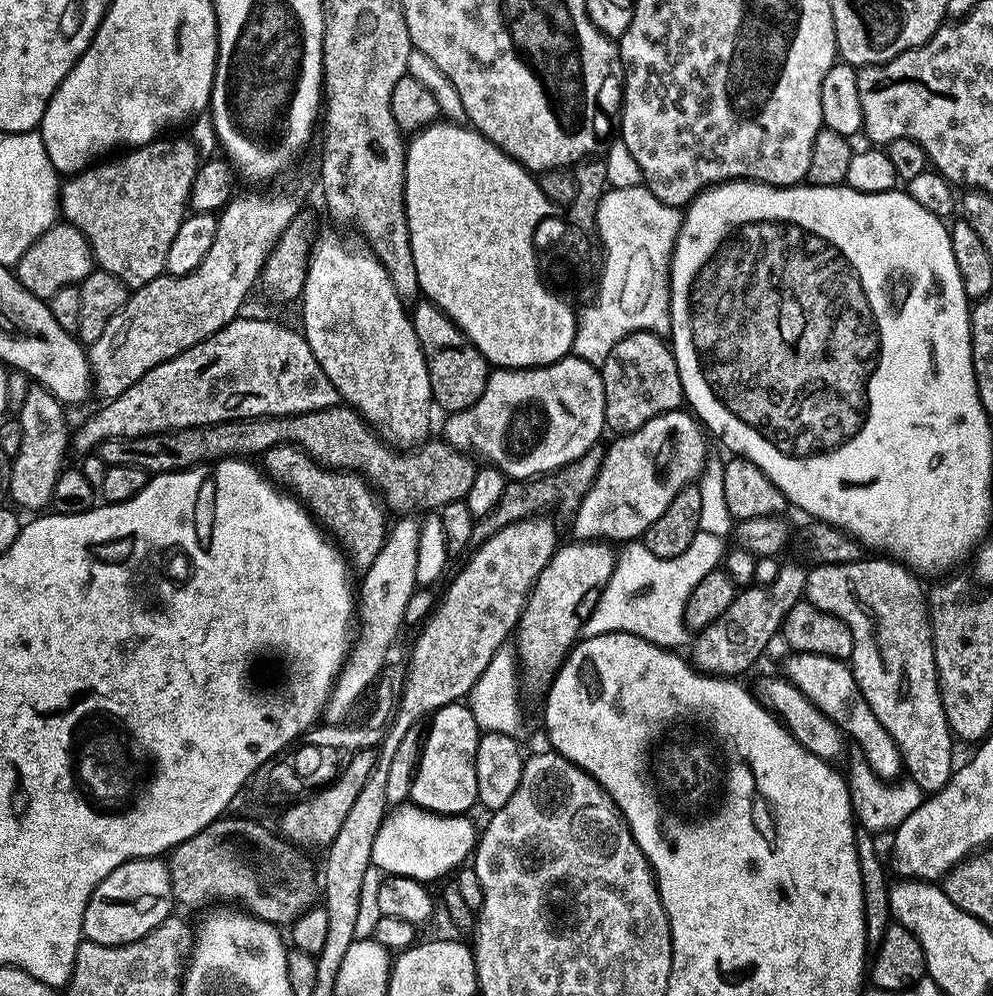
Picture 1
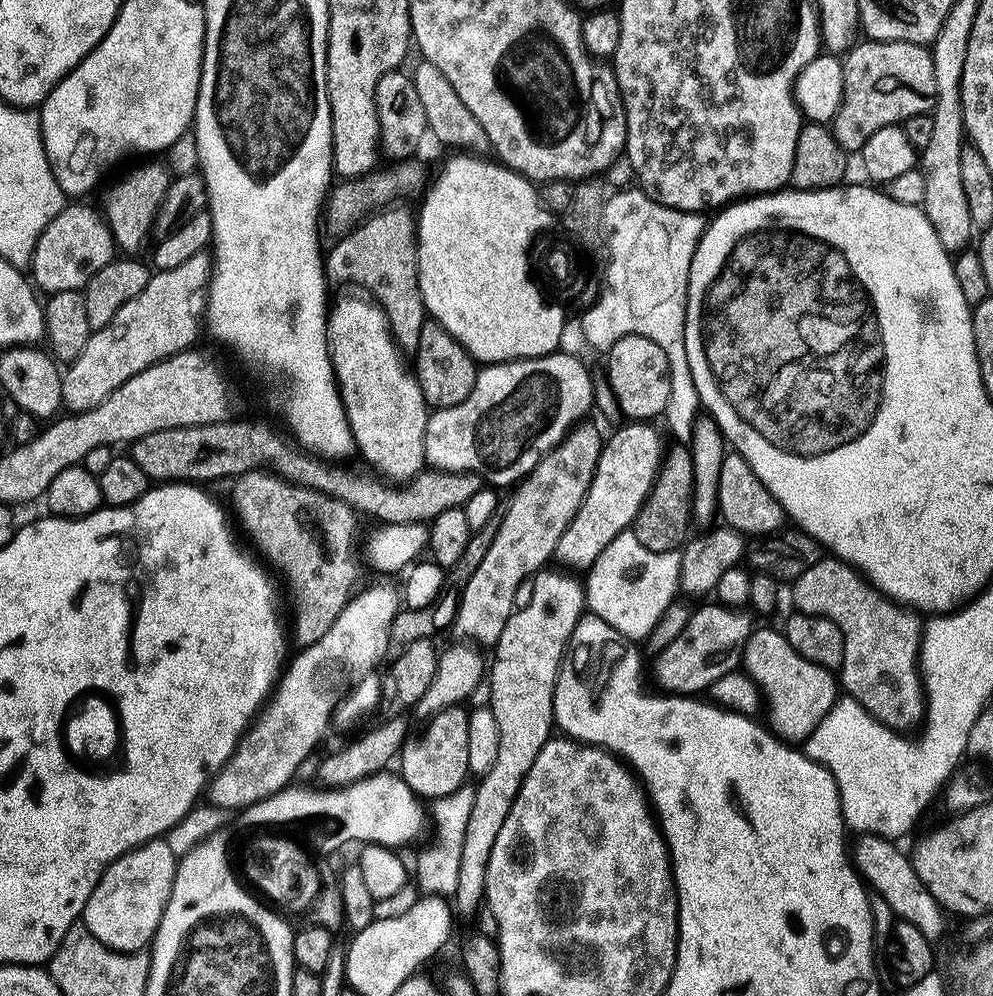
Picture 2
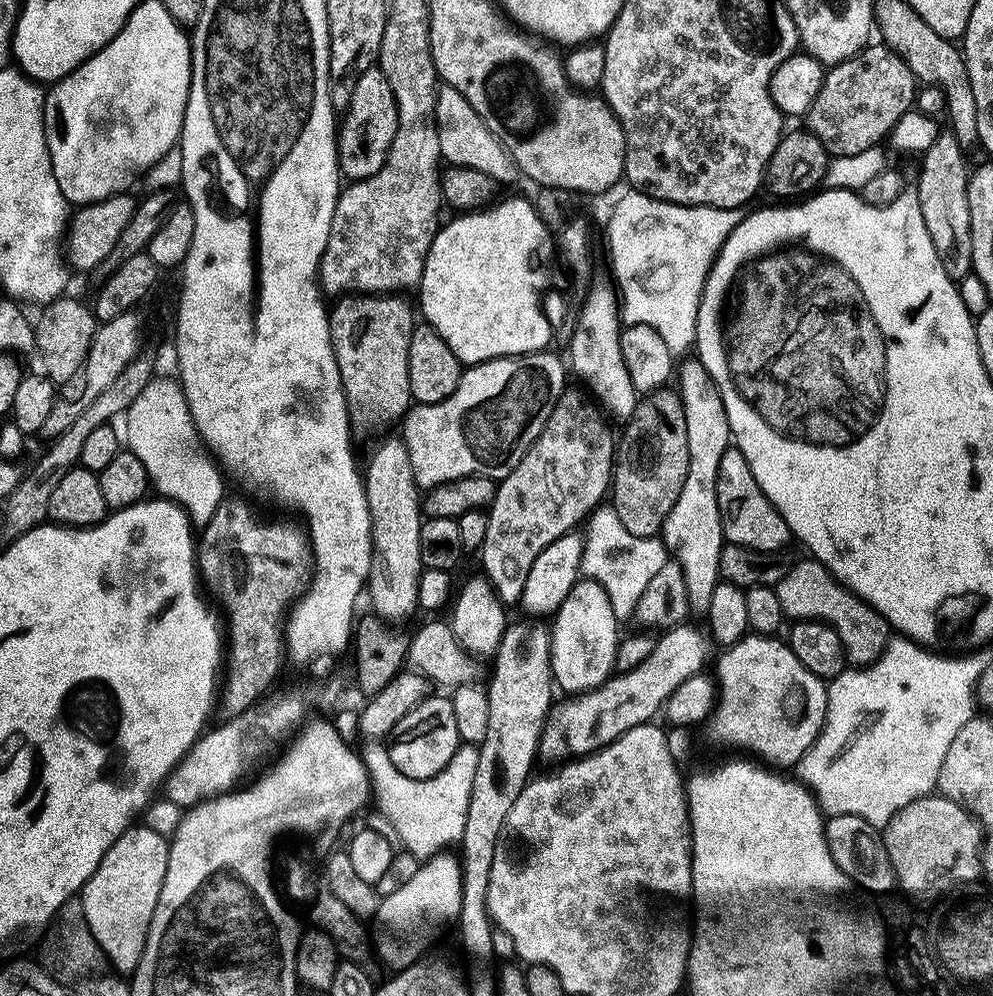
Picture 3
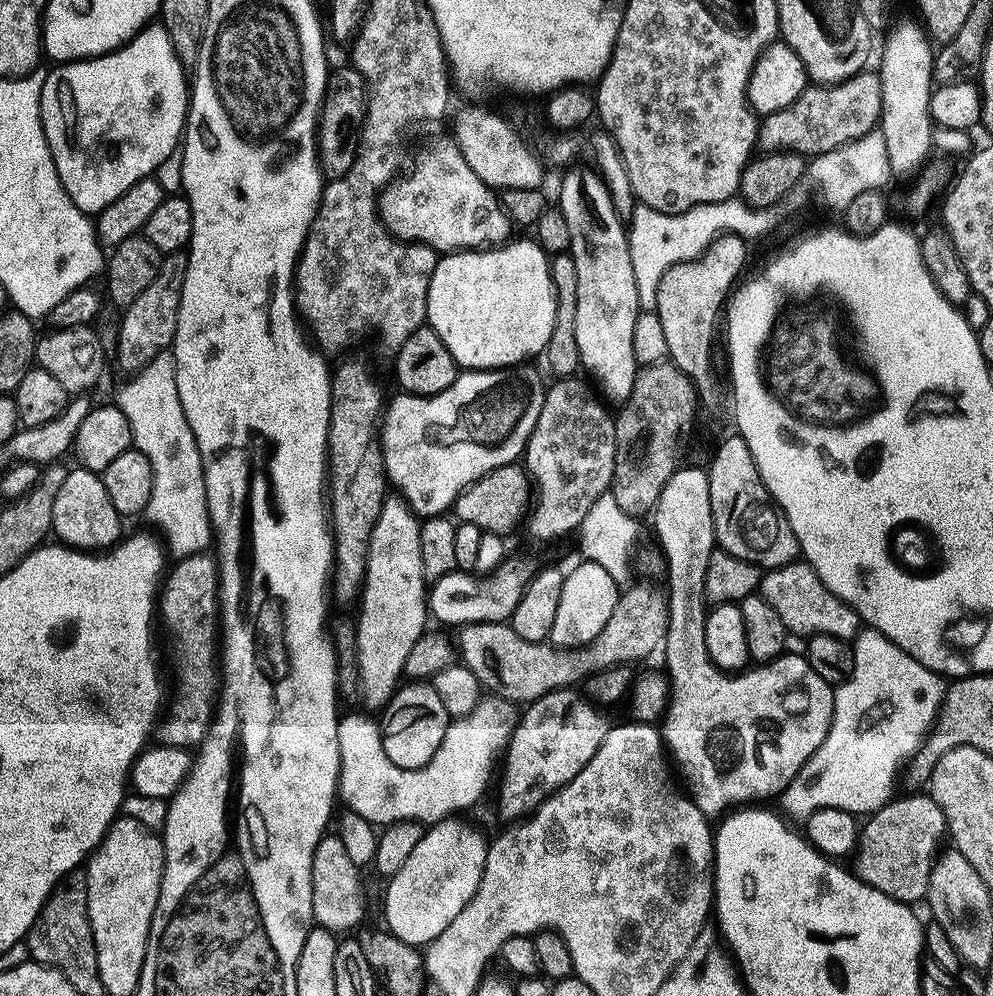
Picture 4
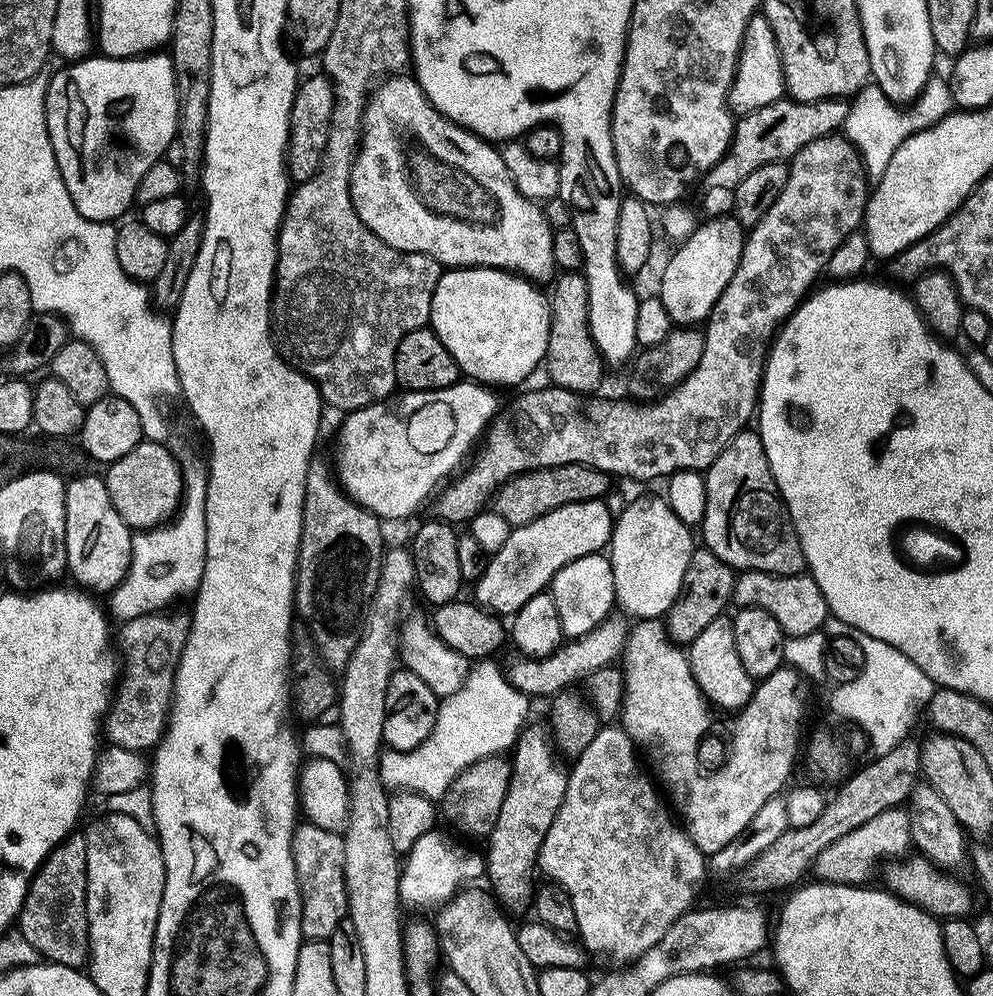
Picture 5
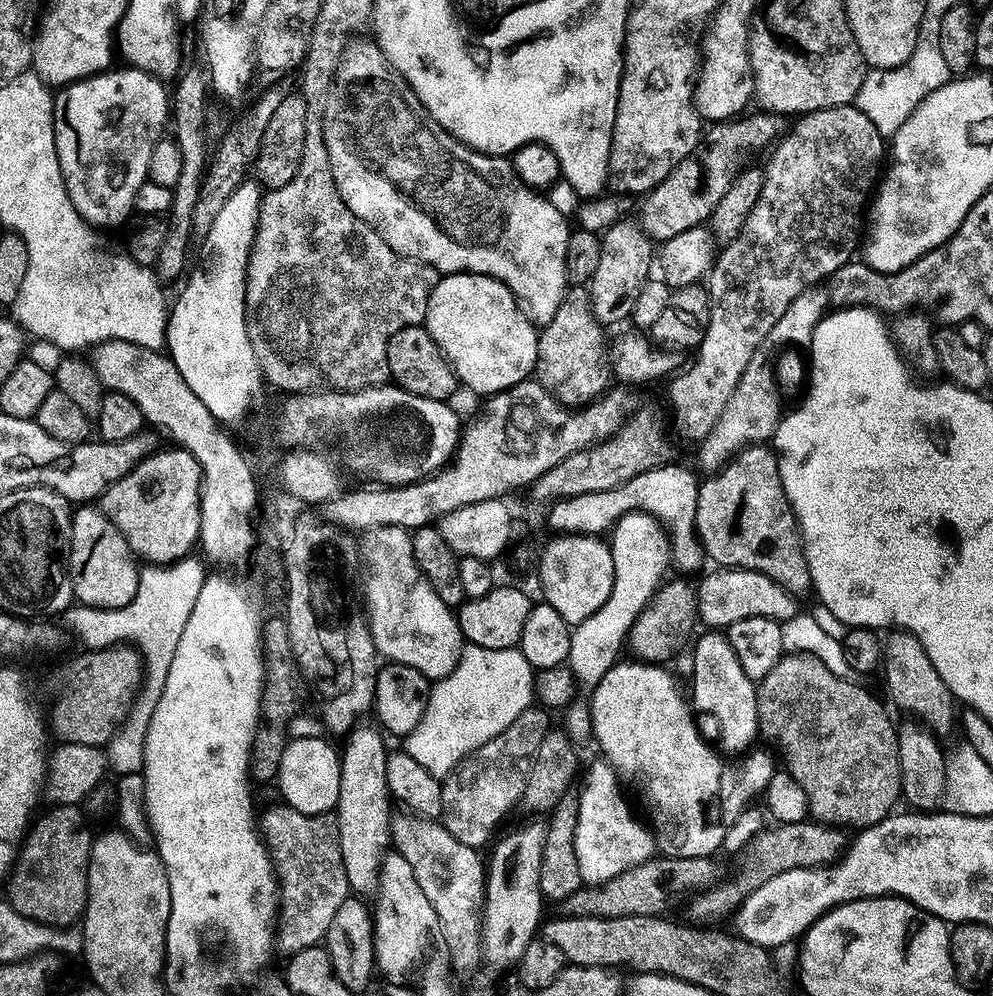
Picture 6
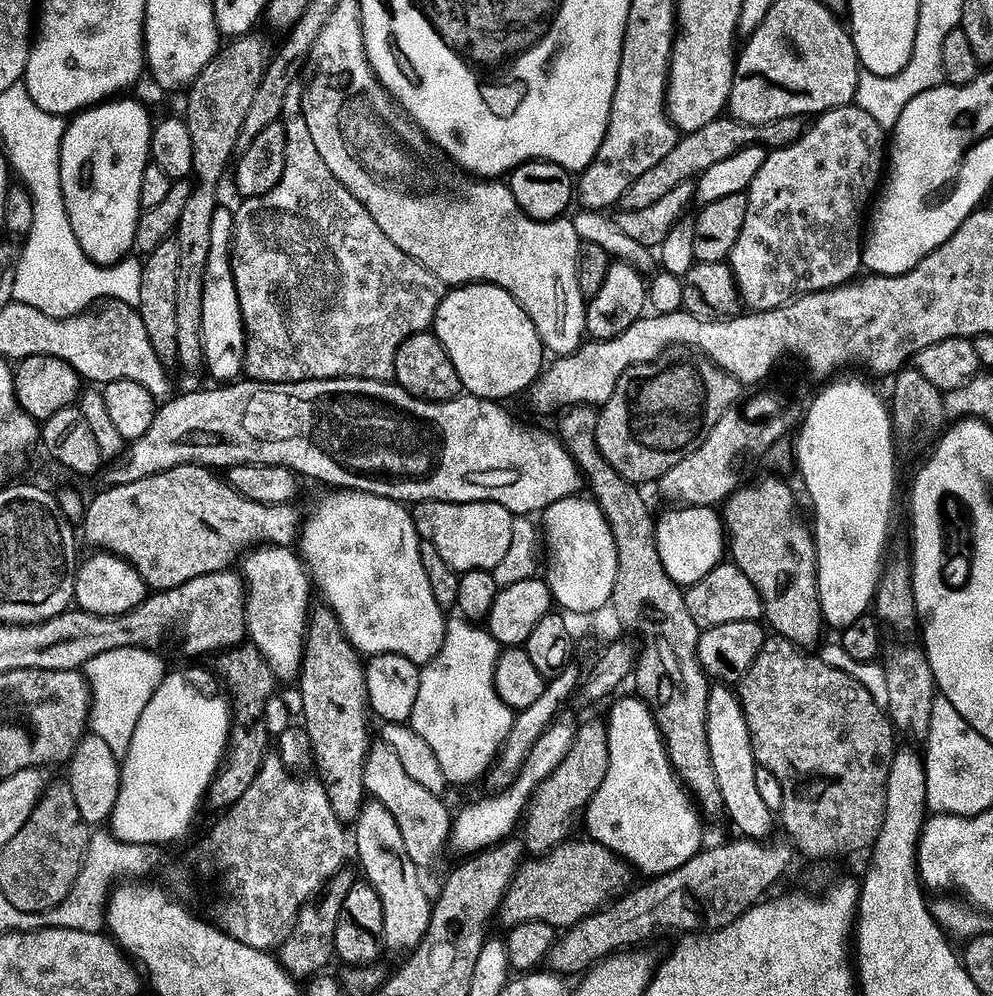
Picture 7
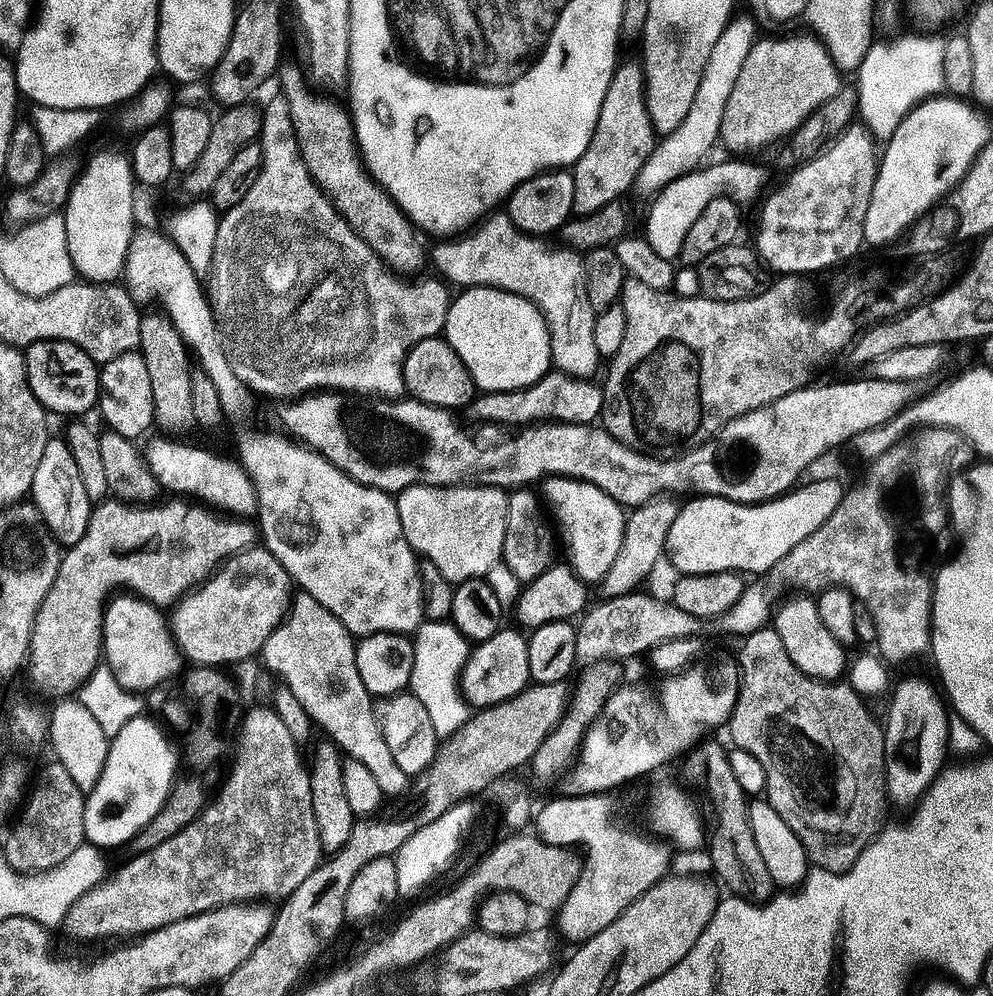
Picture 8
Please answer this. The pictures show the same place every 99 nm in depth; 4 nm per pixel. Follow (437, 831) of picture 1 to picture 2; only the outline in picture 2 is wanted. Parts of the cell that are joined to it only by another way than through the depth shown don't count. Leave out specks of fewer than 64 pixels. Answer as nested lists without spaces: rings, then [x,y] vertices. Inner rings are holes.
[[[385,770],[377,776],[371,776],[369,780],[360,780],[357,784],[349,784],[339,790],[324,790],[328,792],[307,792],[304,786],[289,786],[277,796],[271,796],[261,804],[247,809],[243,813],[242,820],[248,825],[252,820],[296,820],[303,816],[332,816],[341,826],[348,824],[348,836],[352,840],[362,840],[363,845],[377,844],[378,847],[403,850],[407,844],[412,844],[424,832],[424,808],[415,792],[406,786],[406,782],[399,775]]]

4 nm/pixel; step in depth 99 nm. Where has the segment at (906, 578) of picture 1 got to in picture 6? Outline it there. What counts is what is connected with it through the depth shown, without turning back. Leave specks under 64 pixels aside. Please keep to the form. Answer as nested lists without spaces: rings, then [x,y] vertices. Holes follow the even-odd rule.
[[[720,568],[712,570],[704,582],[700,582],[700,624],[708,630],[727,630],[734,622],[746,622],[746,618],[770,618],[785,622],[801,615],[801,601],[790,595],[778,582],[766,578],[766,574],[748,572],[744,568]]]

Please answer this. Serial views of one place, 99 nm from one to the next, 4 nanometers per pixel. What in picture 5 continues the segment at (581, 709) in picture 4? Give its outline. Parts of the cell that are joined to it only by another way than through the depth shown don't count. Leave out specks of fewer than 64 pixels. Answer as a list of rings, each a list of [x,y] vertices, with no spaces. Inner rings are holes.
[[[540,724],[528,726],[520,733],[519,741],[514,747],[516,758],[512,763],[512,781],[509,786],[509,793],[506,794],[506,802],[502,805],[502,814],[498,817],[498,822],[493,826],[493,832],[487,841],[488,852],[486,851],[487,879],[492,879],[493,893],[501,892],[504,900],[508,903],[508,908],[512,912],[520,912],[524,907],[531,905],[534,900],[534,880],[538,877],[538,865],[540,862],[540,851],[546,842],[546,836],[550,834],[550,828],[554,826],[554,818],[564,805],[566,790],[568,789],[569,769],[564,768],[565,761],[558,751],[552,733],[547,727]]]

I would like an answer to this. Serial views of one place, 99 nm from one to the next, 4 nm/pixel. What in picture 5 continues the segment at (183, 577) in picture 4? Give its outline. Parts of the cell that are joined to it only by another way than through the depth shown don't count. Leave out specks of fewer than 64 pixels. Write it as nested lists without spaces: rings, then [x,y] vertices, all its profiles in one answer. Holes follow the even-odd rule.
[[[155,612],[152,616],[139,616],[119,625],[122,679],[118,684],[118,695],[106,717],[106,740],[111,747],[148,754],[159,748],[168,731],[176,695],[176,675],[188,645],[188,631],[192,629],[187,615],[168,615],[172,614]]]

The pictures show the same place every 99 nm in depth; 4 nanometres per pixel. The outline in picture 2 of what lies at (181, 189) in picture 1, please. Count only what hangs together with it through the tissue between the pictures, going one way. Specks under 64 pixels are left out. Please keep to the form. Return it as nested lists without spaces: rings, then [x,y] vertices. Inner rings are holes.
[[[156,162],[141,163],[144,164],[141,168],[122,177],[109,190],[108,197],[104,200],[102,215],[114,234],[117,249],[124,254],[140,254],[138,252],[147,246],[148,239],[153,239],[156,219],[174,181],[174,176],[168,173],[166,165],[152,163]]]

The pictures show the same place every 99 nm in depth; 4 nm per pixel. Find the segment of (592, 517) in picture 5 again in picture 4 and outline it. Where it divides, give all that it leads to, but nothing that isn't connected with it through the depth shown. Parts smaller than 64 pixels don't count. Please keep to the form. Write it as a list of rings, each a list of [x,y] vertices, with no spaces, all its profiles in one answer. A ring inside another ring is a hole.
[[[508,558],[489,576],[454,571],[429,589],[429,613],[431,617],[446,625],[463,628],[469,624],[498,624],[511,621],[514,610],[532,584],[538,566],[530,560]]]

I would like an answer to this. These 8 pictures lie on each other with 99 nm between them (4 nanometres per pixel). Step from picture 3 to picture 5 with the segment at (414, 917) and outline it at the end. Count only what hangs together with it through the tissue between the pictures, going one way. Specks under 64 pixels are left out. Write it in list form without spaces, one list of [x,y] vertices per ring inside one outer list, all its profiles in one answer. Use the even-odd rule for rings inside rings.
[[[435,830],[416,843],[405,859],[400,877],[401,901],[420,910],[439,909],[487,873],[485,857]]]

